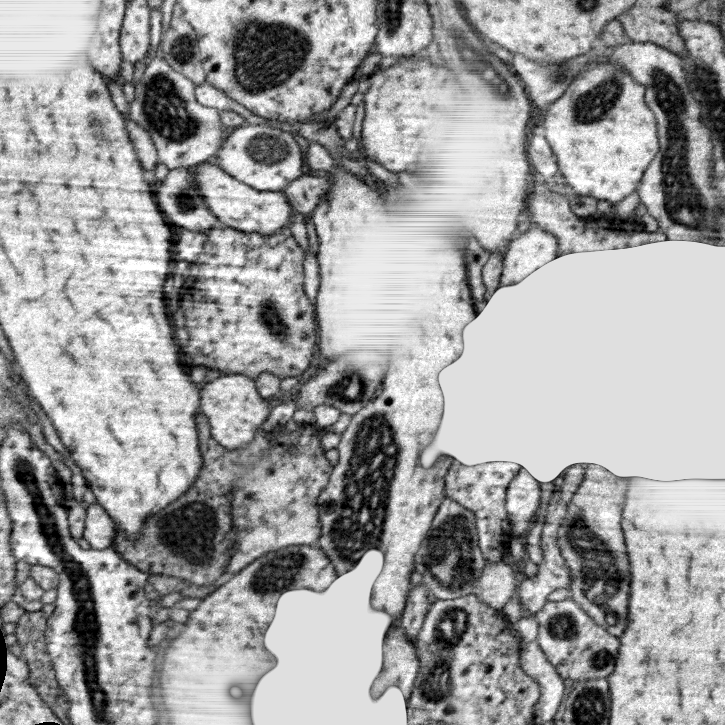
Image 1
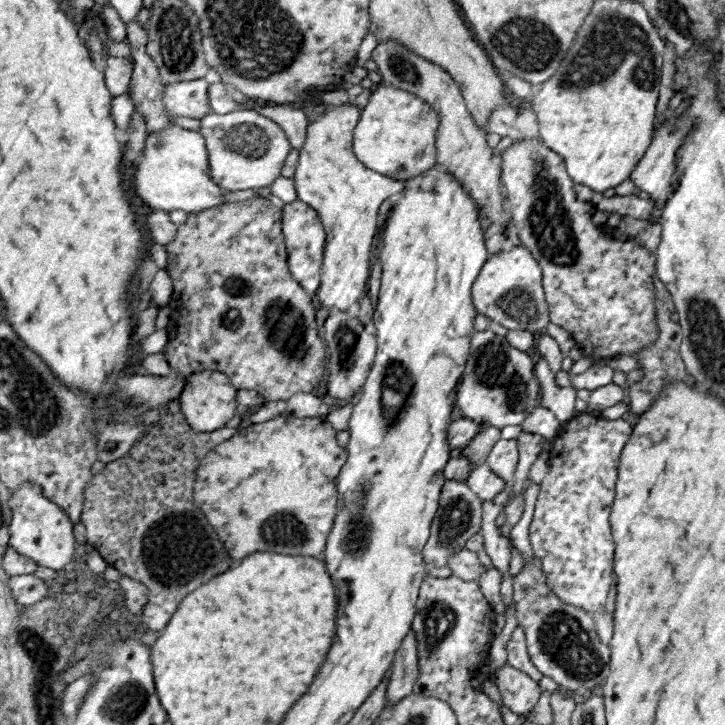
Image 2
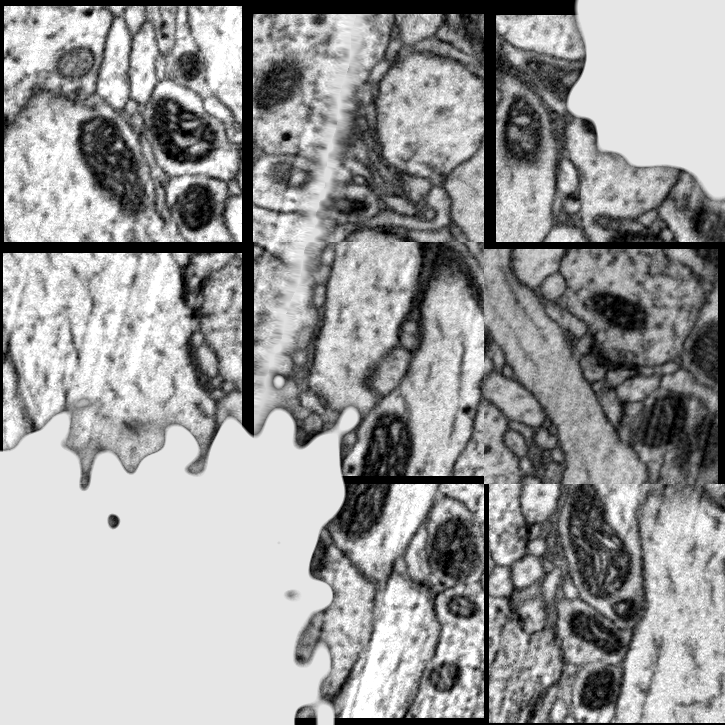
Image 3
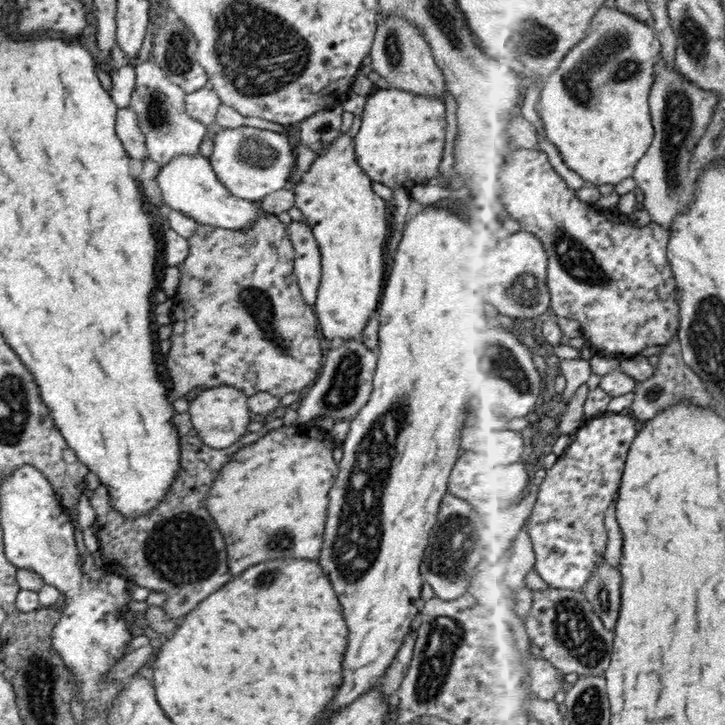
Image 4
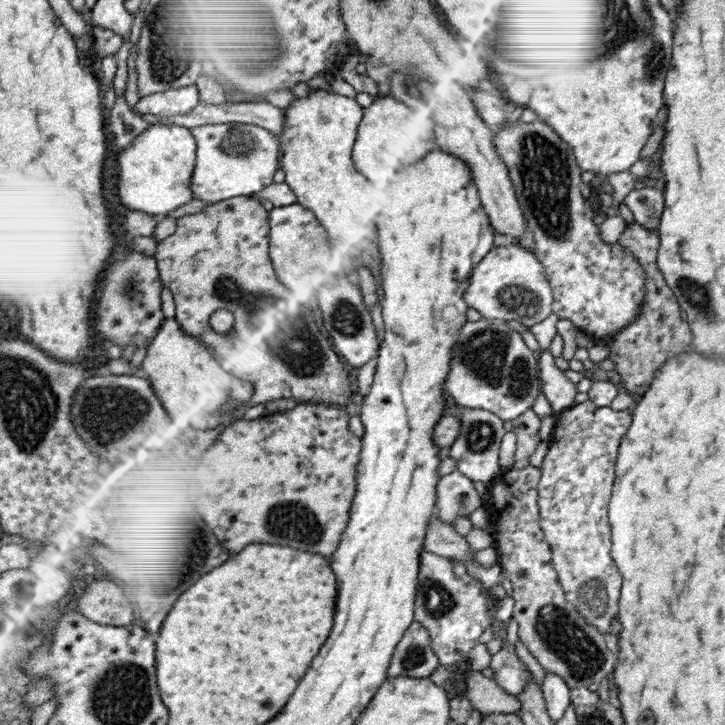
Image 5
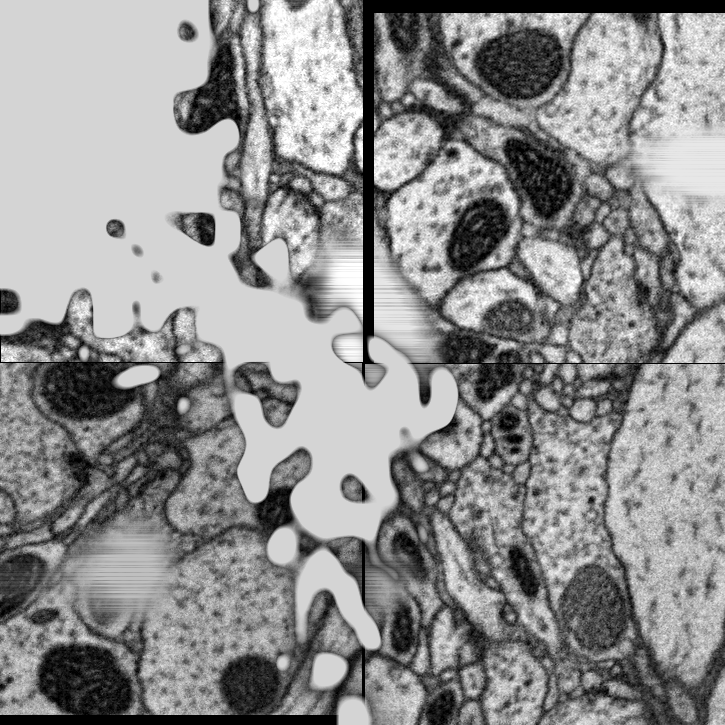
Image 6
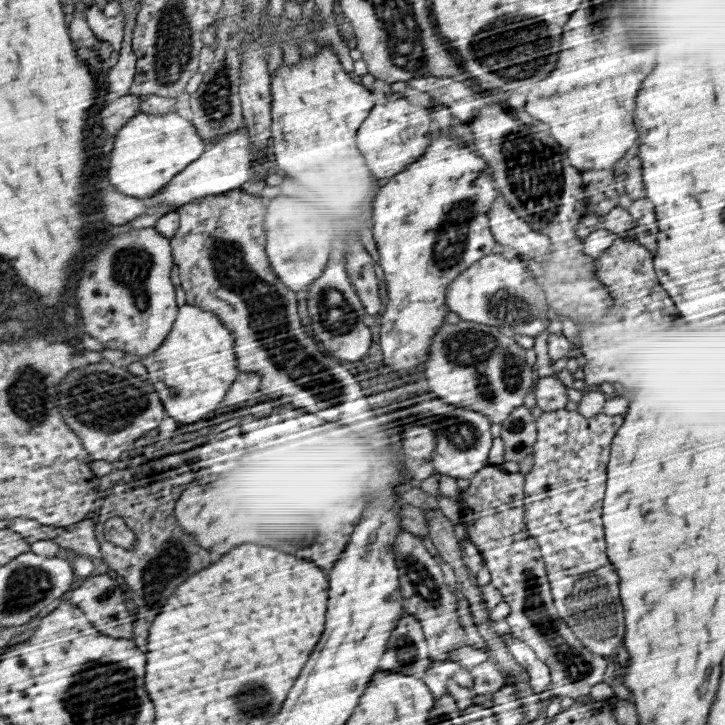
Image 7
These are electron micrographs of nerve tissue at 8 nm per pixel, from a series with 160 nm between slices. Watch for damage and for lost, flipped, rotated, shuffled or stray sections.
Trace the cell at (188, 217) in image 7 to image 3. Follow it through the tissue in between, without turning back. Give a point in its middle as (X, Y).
(267, 309)

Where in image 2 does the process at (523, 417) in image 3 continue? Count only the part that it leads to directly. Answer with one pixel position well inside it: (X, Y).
(498, 389)

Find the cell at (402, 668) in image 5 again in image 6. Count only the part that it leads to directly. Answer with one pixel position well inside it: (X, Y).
(401, 616)

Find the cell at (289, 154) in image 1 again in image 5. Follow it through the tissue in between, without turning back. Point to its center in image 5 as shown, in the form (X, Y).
(230, 160)

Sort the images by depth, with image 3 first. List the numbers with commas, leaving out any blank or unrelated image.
3, 1, 4, 2, 5, 7, 6

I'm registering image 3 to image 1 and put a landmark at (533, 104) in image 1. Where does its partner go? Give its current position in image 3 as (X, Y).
(547, 112)

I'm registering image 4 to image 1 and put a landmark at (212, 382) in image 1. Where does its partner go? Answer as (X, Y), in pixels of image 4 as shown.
(212, 391)

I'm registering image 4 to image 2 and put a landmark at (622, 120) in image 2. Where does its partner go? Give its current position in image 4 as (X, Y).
(622, 111)

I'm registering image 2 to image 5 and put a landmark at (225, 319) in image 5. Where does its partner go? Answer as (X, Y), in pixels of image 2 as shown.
(229, 312)

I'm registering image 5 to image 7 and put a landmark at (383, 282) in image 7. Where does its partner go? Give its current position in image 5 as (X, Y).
(388, 275)

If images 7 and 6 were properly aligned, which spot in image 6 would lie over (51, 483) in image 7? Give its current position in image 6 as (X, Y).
(50, 473)

